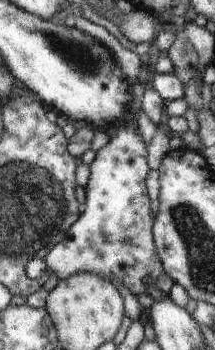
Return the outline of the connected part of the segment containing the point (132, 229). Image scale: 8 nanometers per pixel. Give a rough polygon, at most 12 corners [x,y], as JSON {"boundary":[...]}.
{"boundary":[[132,117],[95,153],[86,210],[44,261],[146,293],[146,145]]}

